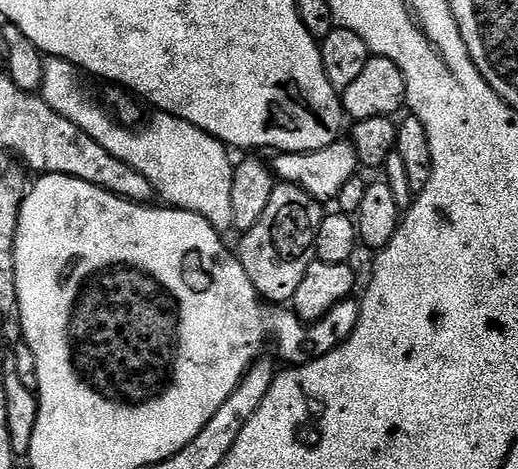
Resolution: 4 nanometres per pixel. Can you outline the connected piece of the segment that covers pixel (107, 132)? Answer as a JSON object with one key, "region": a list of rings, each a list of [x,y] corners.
{"region":[[[44,56],[39,78],[39,93],[43,102],[53,107],[57,115],[69,119],[69,123],[77,123],[77,127],[81,127],[89,139],[101,143],[101,147],[105,147],[113,159],[121,159],[121,163],[129,163],[133,171],[145,175],[145,179],[149,179],[155,188],[158,200],[163,200],[160,202],[173,209],[201,215],[201,219],[208,221],[220,235],[232,232],[235,165],[228,146],[213,135],[193,127],[193,123],[185,123],[185,119],[177,119],[168,113],[156,112],[155,118],[151,122],[148,120],[138,131],[121,125],[100,102],[99,106],[83,90],[78,76],[80,74],[75,66],[65,59]]]}

